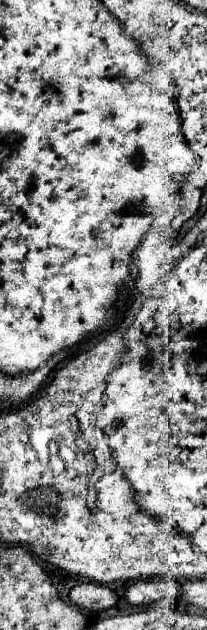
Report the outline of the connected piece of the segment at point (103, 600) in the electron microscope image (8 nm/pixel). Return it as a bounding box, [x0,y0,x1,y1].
[69,583,117,611]

